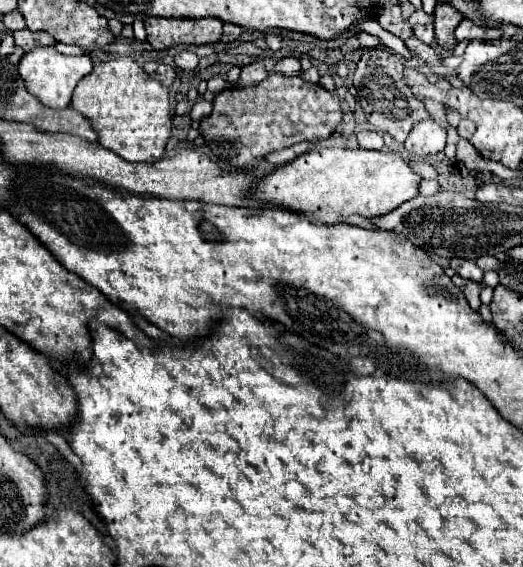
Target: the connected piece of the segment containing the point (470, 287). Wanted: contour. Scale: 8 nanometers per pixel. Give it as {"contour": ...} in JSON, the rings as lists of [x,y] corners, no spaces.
{"contour":[[[454,275],[452,277],[452,283],[466,295],[466,299],[468,299],[468,305],[474,309],[474,311],[478,311],[478,307],[482,305],[480,303],[480,291],[484,289],[484,283],[478,283],[478,281],[468,281],[468,279],[460,279],[458,275]]]}

